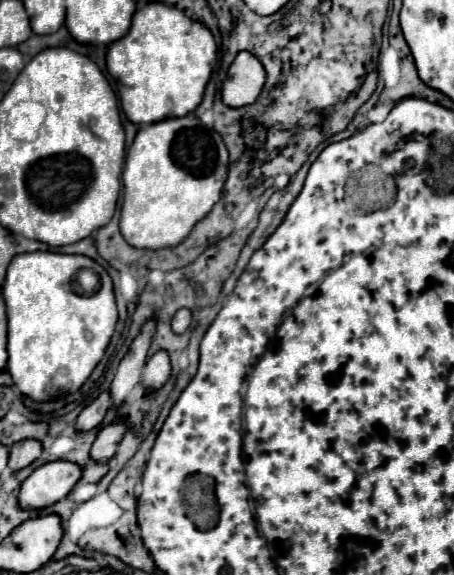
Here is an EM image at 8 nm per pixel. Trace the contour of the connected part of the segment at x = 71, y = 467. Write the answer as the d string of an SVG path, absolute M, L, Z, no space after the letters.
M56 460L38 466L20 488L22 508L46 508L62 500L72 486L82 478L82 468L76 462Z

